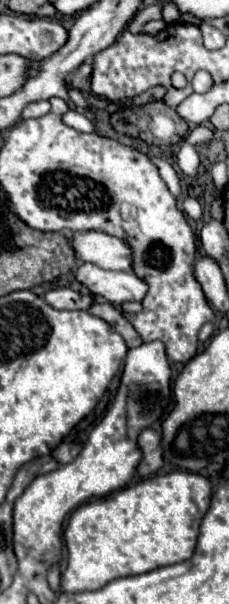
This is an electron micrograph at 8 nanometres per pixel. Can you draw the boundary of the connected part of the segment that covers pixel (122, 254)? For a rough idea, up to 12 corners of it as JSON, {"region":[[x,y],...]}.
{"region":[[92,230],[74,234],[82,262],[132,270],[122,238]]}

